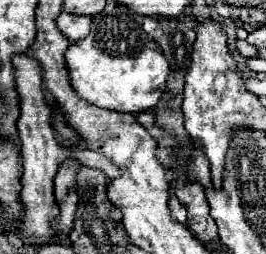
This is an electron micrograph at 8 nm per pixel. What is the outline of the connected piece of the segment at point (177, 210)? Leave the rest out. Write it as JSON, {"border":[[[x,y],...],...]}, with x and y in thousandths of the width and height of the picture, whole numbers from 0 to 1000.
{"border":[[[650,764],[643,787],[635,787],[635,819],[643,819],[643,843],[650,843],[650,858],[658,858],[665,874],[680,874],[680,882],[703,874],[703,827],[695,827],[695,811],[673,803],[673,787],[665,787],[658,764]]]}

